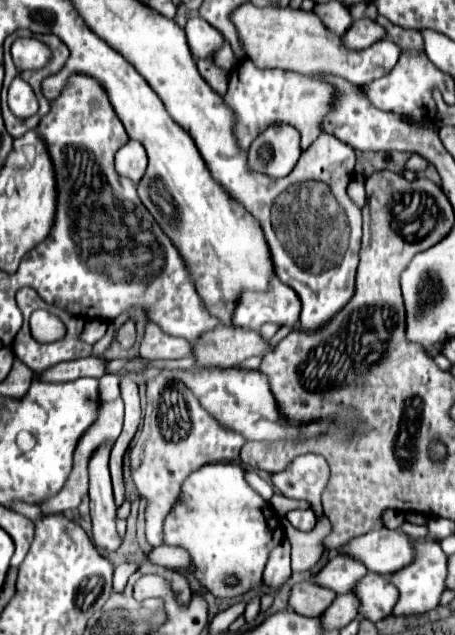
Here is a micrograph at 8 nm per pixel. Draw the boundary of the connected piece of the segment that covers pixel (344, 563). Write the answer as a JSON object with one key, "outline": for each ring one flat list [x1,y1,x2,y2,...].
{"outline":[[339,554,333,560,329,560,329,564,315,576,315,584,331,588,337,594,345,594,351,592,357,580,361,580,367,572,369,570,365,568,365,564,359,564,359,560,355,560,353,556]]}

